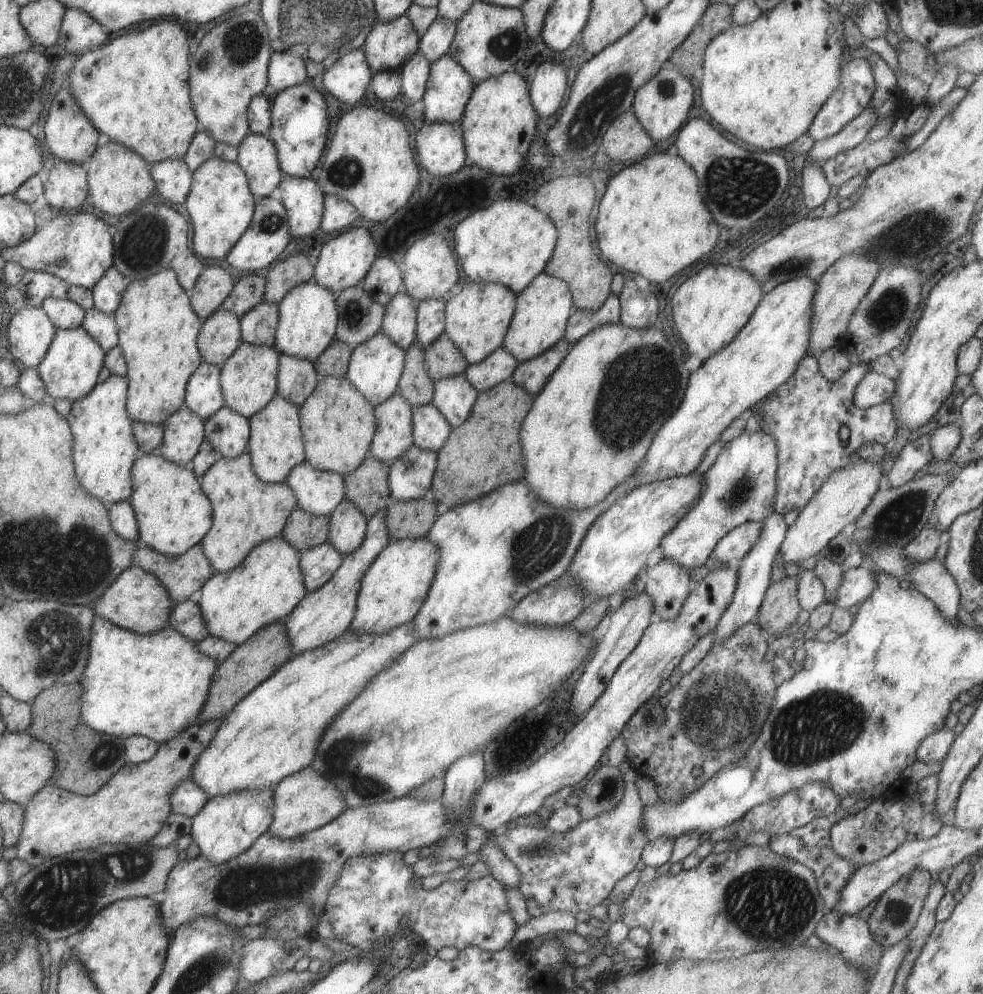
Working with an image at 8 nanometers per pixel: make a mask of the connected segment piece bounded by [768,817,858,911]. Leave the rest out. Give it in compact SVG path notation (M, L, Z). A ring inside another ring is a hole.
M818 817L812 820L812 822L795 828L786 834L775 836L768 842L768 848L772 852L801 862L814 871L821 897L830 911L837 907L837 902L840 900L845 884L852 878L852 875L858 868L852 861L842 858L832 848L832 825L828 817Z

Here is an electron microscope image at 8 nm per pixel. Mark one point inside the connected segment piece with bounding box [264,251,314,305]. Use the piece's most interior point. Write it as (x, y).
(297, 268)

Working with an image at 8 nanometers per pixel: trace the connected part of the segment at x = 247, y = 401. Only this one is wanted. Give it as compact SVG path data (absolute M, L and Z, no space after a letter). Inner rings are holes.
M243 341L221 366L220 384L226 406L247 419L262 410L278 393L279 356L275 345L253 345Z

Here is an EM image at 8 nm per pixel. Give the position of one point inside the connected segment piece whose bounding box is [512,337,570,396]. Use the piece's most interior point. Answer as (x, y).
(533, 374)

